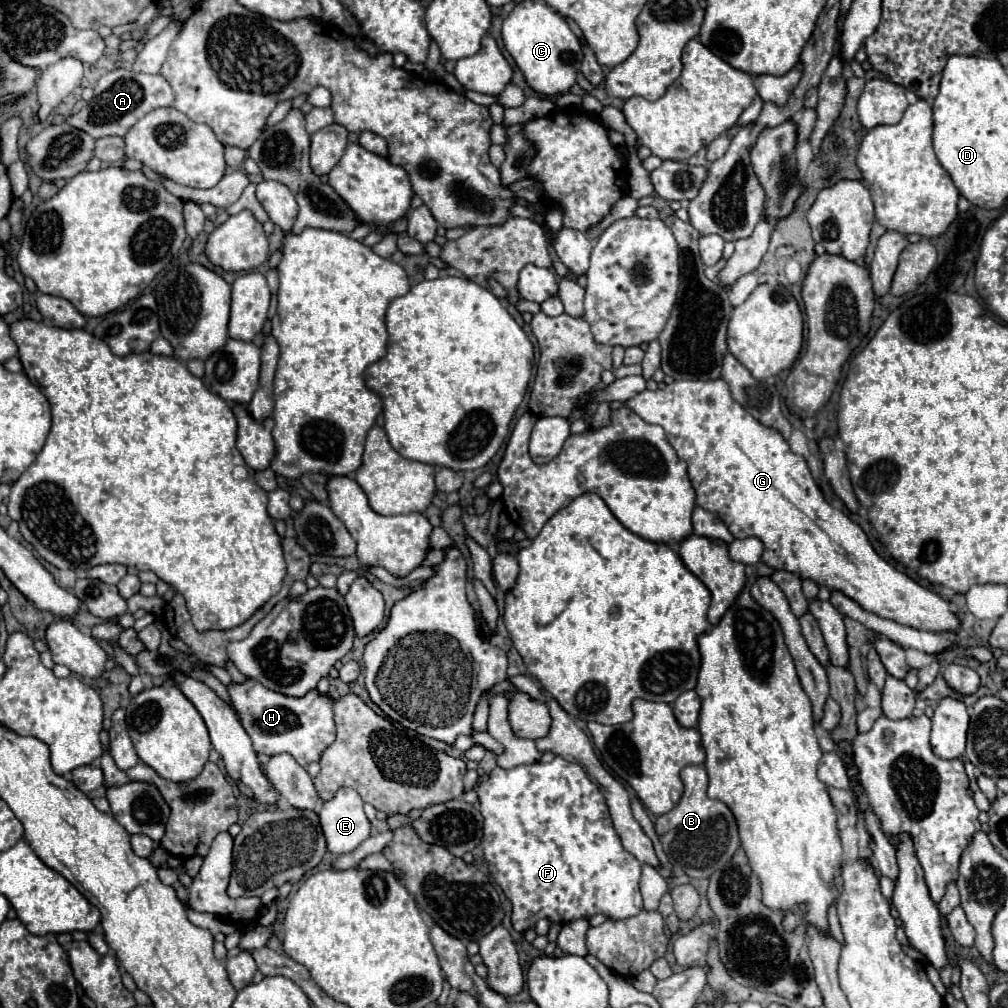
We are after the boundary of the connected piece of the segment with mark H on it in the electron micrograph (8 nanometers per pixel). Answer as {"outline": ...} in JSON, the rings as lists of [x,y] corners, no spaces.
{"outline":[[[247,678],[243,684],[229,682],[227,690],[231,696],[233,710],[237,712],[245,732],[253,740],[255,752],[267,756],[287,752],[303,768],[307,768],[309,762],[317,762],[323,750],[335,742],[335,720],[333,720],[335,700],[331,696],[321,696],[319,690],[311,690],[301,698],[293,698],[269,690],[253,678]]]}

